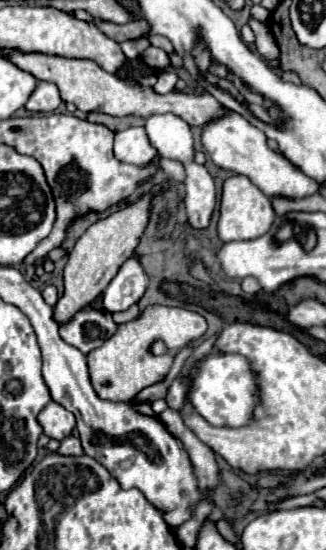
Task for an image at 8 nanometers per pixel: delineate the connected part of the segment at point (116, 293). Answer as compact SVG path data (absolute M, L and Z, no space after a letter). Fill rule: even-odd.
M128 259L118 275L106 287L102 301L106 311L126 311L140 301L140 293L148 289L148 275L144 273L138 259Z

